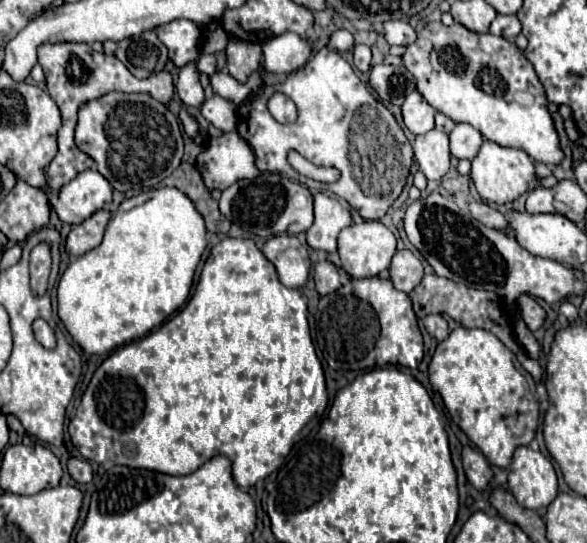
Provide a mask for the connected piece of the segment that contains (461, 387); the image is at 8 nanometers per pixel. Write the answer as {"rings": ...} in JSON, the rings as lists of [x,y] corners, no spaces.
{"rings":[[[458,326],[438,344],[428,366],[430,384],[440,392],[452,420],[498,468],[508,468],[514,450],[534,440],[540,416],[538,400],[528,392],[528,382],[516,370],[512,358],[514,352],[492,332]]]}

